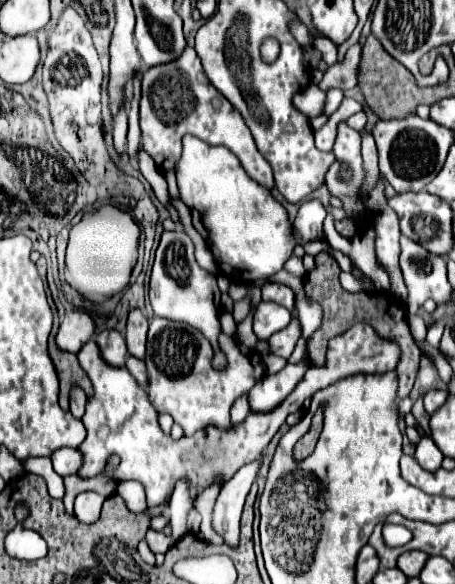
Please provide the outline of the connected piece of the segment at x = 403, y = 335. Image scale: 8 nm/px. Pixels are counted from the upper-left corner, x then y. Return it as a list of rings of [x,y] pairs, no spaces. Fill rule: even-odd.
[[[320,252],[316,256],[316,270],[308,272],[308,276],[304,276],[304,288],[306,288],[306,294],[314,300],[318,300],[324,308],[324,322],[320,326],[320,330],[316,330],[312,334],[312,338],[308,340],[308,356],[310,356],[310,362],[314,366],[324,366],[324,360],[326,360],[326,346],[328,346],[328,340],[346,332],[352,324],[356,322],[368,322],[380,336],[384,338],[390,338],[390,340],[396,340],[402,348],[402,360],[398,364],[398,378],[400,378],[400,388],[398,388],[398,398],[402,400],[404,396],[408,396],[412,384],[414,384],[414,378],[416,378],[416,372],[418,372],[418,364],[420,364],[420,348],[416,346],[412,334],[410,334],[410,328],[408,328],[408,322],[406,322],[406,312],[404,312],[404,302],[394,298],[390,292],[360,292],[360,294],[352,294],[352,292],[346,292],[344,288],[340,288],[340,266],[338,262],[328,254],[328,252]]]

